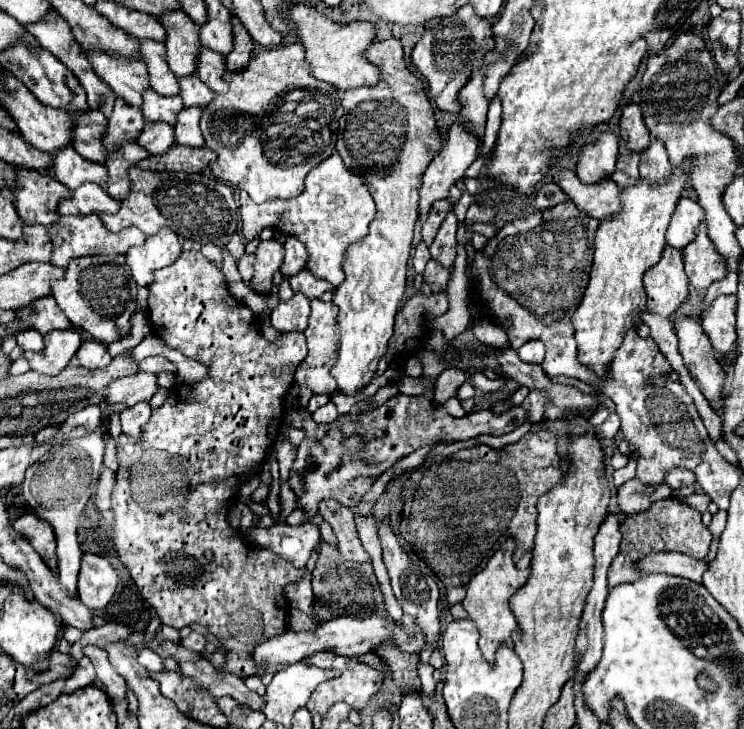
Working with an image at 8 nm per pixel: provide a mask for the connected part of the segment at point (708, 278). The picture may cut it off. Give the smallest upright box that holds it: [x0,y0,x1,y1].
[682,221,726,291]

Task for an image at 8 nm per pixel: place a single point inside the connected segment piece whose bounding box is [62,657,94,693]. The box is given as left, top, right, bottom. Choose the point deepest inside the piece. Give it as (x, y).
(85, 674)

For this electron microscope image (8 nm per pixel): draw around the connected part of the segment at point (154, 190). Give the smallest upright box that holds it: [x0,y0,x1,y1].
[100,167,238,247]

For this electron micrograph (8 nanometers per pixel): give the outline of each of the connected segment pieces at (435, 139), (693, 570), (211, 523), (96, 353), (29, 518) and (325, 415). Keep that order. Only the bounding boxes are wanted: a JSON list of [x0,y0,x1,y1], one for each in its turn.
[[332,39,442,395],[638,553,706,583],[112,251,306,679],[76,341,112,369],[12,513,56,571],[312,401,340,423]]

